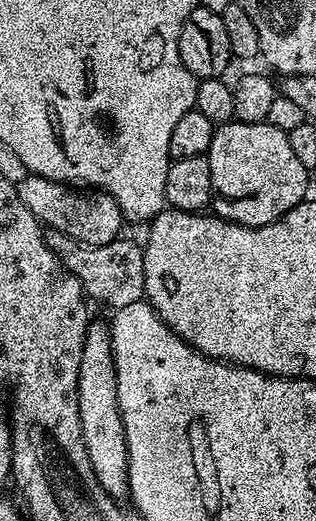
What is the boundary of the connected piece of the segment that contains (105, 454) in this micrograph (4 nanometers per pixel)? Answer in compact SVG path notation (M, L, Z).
M89 322L86 341L82 345L82 365L78 368L78 421L82 421L82 441L86 441L86 453L90 457L90 469L98 477L98 485L106 489L111 499L123 500L128 490L128 446L126 431L122 425L122 413L118 405L118 373L114 369L114 349L112 348L112 328L107 322Z

